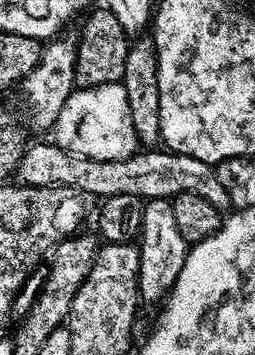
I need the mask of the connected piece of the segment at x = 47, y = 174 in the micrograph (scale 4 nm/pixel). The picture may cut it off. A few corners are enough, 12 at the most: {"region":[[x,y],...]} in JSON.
{"region":[[31,143],[16,176],[87,197],[200,194],[231,207],[211,165],[179,152],[123,160]]}

